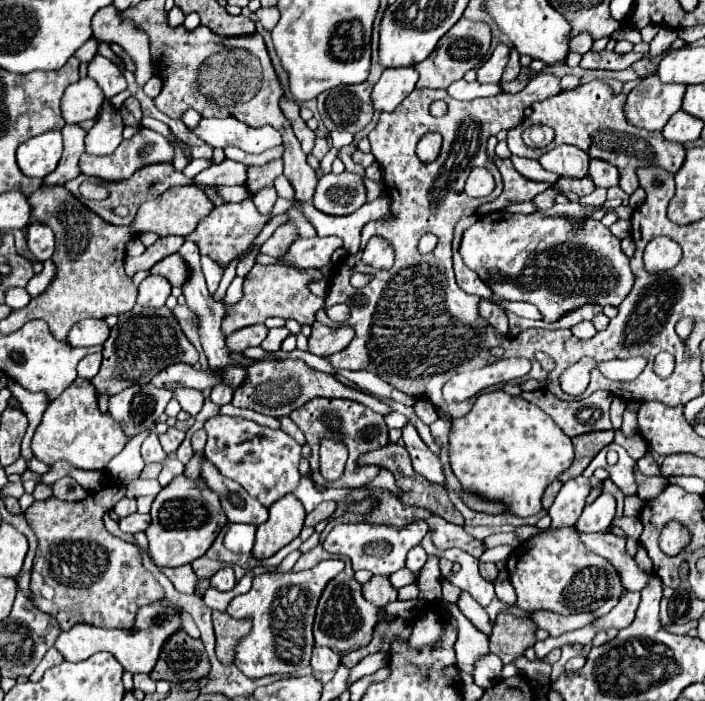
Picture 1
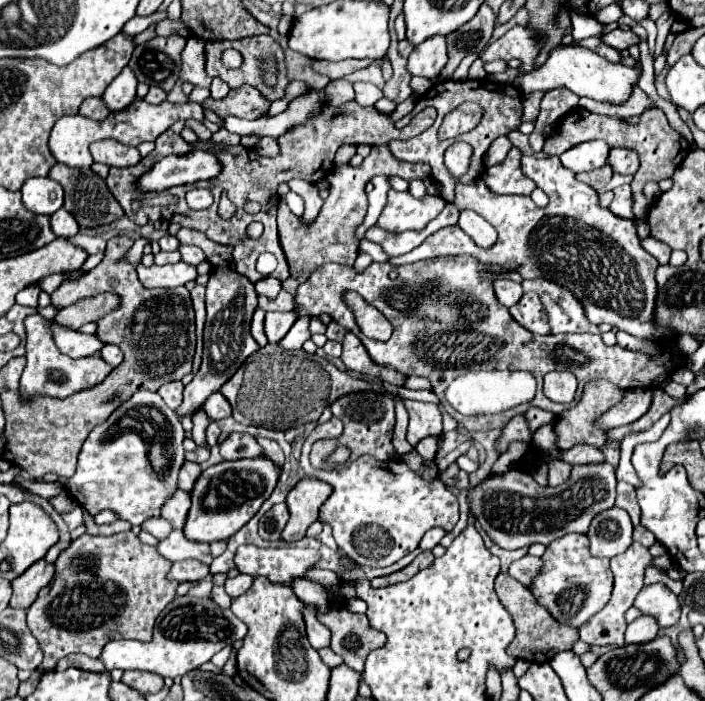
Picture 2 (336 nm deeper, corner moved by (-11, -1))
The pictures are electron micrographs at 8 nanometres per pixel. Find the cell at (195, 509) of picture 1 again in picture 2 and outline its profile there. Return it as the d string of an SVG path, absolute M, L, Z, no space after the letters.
M241 459L241 461L221 461L207 467L191 491L191 509L185 519L183 533L195 543L225 541L235 535L249 519L259 511L263 501L275 489L279 477L277 465L267 459Z

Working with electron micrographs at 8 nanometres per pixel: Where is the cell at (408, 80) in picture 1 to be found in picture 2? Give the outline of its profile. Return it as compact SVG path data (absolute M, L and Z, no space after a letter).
M435 35L433 39L427 39L419 47L415 47L407 59L407 73L411 77L425 77L435 79L439 77L441 69L447 63L447 49L445 49L445 37Z

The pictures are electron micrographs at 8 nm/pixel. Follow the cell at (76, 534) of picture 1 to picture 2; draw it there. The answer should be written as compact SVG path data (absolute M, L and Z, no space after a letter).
M133 531L117 533L111 537L85 533L73 539L69 547L63 549L55 561L55 577L47 587L39 591L39 597L27 609L27 625L45 653L39 671L55 669L55 663L69 653L85 653L91 657L99 657L103 645L113 639L151 641L151 631L157 615L177 595L179 583L167 579L169 569L171 561L159 557L155 547L141 543Z

